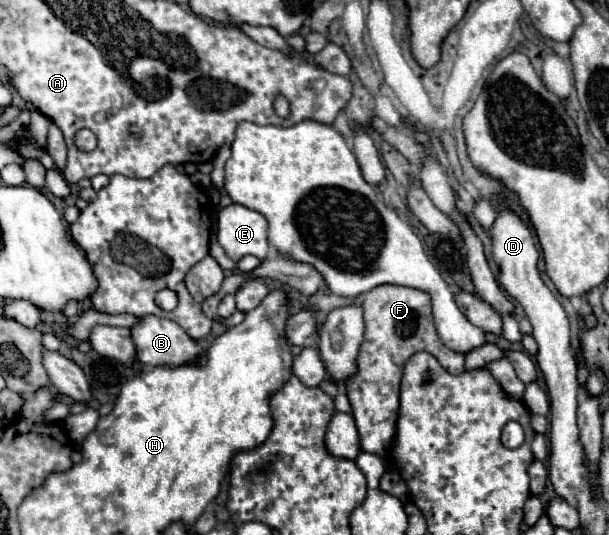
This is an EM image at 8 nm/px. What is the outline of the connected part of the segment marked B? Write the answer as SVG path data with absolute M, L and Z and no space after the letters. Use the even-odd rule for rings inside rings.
M145 315L141 321L131 329L133 341L137 347L137 359L143 365L161 365L161 367L181 367L181 365L205 365L207 353L201 343L191 339L177 323L169 319L159 319L155 315Z

